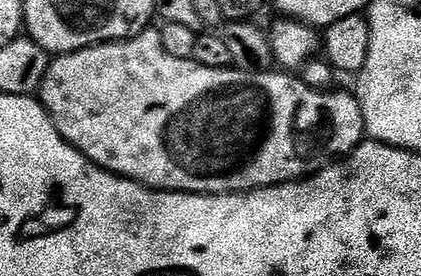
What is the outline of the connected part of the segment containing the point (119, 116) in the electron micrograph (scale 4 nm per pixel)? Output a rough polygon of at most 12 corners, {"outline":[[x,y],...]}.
{"outline":[[160,29],[50,61],[39,101],[151,190],[295,182],[366,137],[352,93],[203,68]]}

